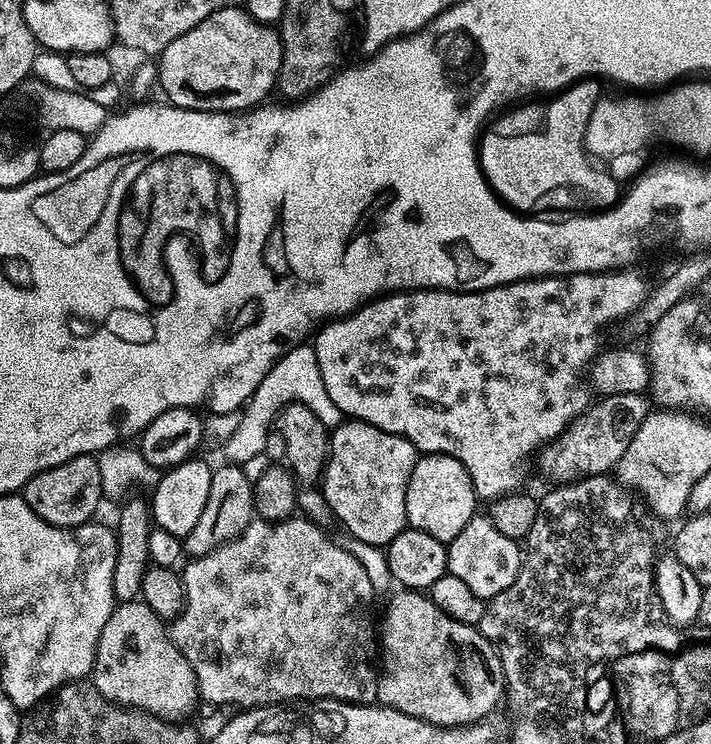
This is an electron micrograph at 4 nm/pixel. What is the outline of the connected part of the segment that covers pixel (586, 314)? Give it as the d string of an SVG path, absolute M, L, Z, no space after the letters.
M616 270L607 272L574 272L571 276L546 276L543 278L533 278L530 280L520 280L516 284L503 284L497 288L484 288L481 292L446 292L443 290L405 290L403 292L393 292L391 294L381 294L363 304L354 312L348 313L346 316L332 318L327 321L315 333L314 347L316 349L316 357L318 358L318 370L322 370L322 382L326 385L326 394L330 394L330 402L334 402L334 406L338 406L338 410L345 417L353 420L361 420L363 424L372 424L378 430L386 430L395 436L405 436L414 447L417 453L427 454L429 452L437 452L438 454L446 454L450 458L458 458L458 462L462 462L462 466L466 466L466 470L472 479L472 485L476 491L477 497L481 501L493 502L500 496L506 496L523 489L524 479L528 476L528 463L532 460L532 455L539 450L543 444L551 445L557 437L560 437L577 417L583 416L590 407L590 399L588 400L588 388L584 385L584 371L588 368L588 363L597 359L600 348L600 331L607 324L612 324L615 320L631 317L636 309L640 308L647 298L648 294L642 294L642 286L638 286L638 278L616 278Z

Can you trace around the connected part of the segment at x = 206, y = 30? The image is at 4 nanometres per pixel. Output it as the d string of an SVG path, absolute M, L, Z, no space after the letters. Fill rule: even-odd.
M243 7L223 8L210 18L198 22L194 30L186 30L158 57L158 88L164 91L163 99L175 108L195 112L226 112L240 114L252 110L268 95L273 95L276 79L282 66L282 42L275 27L259 24Z

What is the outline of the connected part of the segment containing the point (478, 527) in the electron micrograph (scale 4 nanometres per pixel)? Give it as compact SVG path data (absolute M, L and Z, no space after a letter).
M487 515L472 516L470 522L462 526L462 534L458 534L458 538L454 538L446 547L448 572L462 578L462 582L466 582L466 586L470 586L470 590L474 590L474 594L478 594L485 602L502 594L502 590L506 590L506 586L510 586L520 573L521 545L506 538L506 534L501 534Z

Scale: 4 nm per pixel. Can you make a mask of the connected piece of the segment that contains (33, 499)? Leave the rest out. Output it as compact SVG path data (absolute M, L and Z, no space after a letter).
M79 456L70 458L70 462L62 462L62 466L54 466L24 485L24 500L46 522L59 528L77 528L80 524L89 523L104 496L102 490L102 474L98 474L96 456Z

